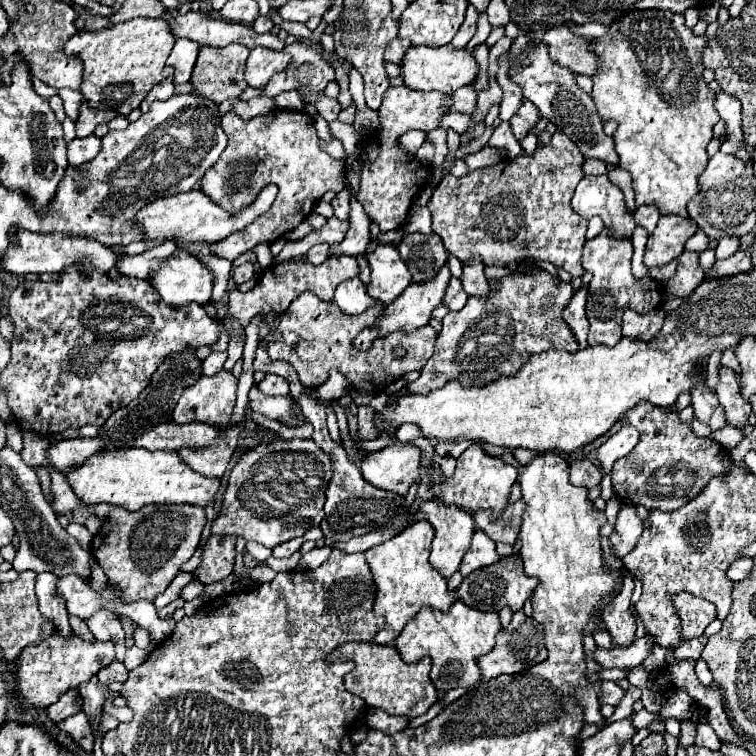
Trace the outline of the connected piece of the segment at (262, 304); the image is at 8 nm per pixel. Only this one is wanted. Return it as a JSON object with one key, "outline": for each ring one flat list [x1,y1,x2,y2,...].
{"outline":[[333,254,329,258,329,262,323,262,321,266,313,266,311,262,303,260,303,258,295,258,289,262,281,262,281,264,271,264,263,276,257,280,255,288,251,288,249,292,239,292,239,290,231,290,229,292,229,312,239,320,239,324,245,328,255,316,261,316,259,322,259,340,263,340,269,334,269,326,265,322,265,316,275,312,275,316,279,318,281,314,287,312,289,304,303,292,313,292,315,296,319,296,325,302,333,300,333,292,337,288,337,284,355,278,359,274,359,264,353,256,337,256]]}

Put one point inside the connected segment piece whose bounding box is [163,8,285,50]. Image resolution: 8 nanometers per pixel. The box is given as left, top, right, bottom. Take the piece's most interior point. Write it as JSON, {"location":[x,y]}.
{"location":[215,32]}

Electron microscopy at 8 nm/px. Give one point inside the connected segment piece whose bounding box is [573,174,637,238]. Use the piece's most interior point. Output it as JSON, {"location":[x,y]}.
{"location":[595,196]}

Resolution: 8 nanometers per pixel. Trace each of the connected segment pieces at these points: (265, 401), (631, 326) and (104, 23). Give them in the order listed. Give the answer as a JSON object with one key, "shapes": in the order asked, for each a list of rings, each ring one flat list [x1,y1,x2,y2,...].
{"shapes":[[[255,386,251,388,249,392,249,402,251,402,251,408,253,410,263,410,265,416,277,420,277,418,283,418,283,422,287,422,289,426,301,426,305,420,303,416,299,418,293,418,291,416,291,408,293,408,293,402,291,402,291,396,281,396,281,398,269,398,269,396,263,396]],[[657,308,649,314,637,314,633,310,625,310,623,312,623,324,621,324,623,336,649,342,661,330,663,320,665,320,663,308]],[[79,8,79,18,75,22,77,30,103,30,111,26,109,18,101,18,101,16,91,16,85,8]]]}

